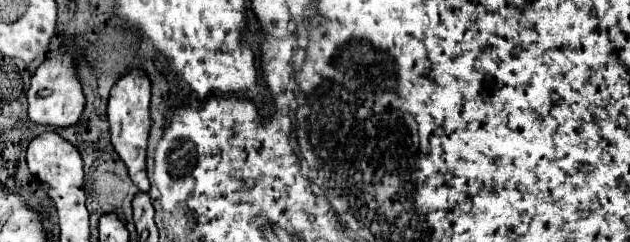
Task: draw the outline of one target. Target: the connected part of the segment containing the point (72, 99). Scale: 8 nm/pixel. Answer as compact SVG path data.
M68 55L48 57L32 75L28 89L28 119L34 125L44 125L52 129L72 127L78 123L84 109L84 95L76 71L72 67L72 59Z

